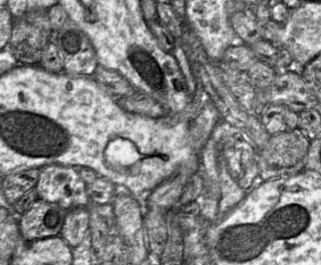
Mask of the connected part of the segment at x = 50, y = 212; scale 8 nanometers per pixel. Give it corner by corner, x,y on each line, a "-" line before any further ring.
37,199
21,216
18,216
20,237
27,241
60,236
69,210
54,203

